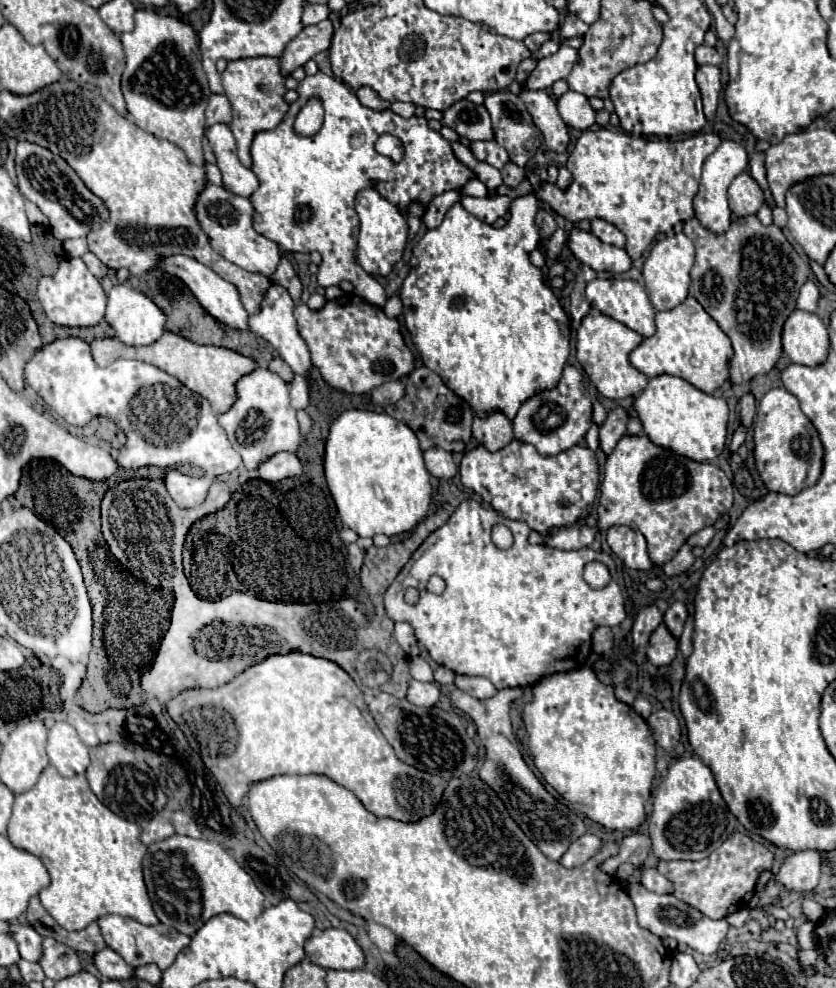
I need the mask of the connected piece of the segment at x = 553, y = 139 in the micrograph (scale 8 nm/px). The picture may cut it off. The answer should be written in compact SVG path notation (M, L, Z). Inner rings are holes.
M522 89L520 99L528 107L534 125L542 131L546 147L556 153L564 153L568 149L570 135L566 123L558 115L554 99L546 91L528 91L528 89Z

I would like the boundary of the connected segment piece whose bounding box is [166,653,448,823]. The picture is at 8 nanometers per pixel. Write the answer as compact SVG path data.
M304 653L266 657L220 689L188 689L180 693L180 697L166 703L166 711L178 723L192 749L202 757L204 765L214 773L232 807L240 807L248 789L258 781L274 775L316 773L350 789L376 817L414 823L434 813L448 785L446 779L418 771L396 757L380 729L376 729L364 705L362 691L344 669L328 659L308 657Z

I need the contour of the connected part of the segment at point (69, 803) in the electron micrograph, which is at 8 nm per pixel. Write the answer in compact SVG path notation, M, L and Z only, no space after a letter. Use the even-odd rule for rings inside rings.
M49 759L48 767L42 771L38 783L30 791L16 795L12 817L8 823L8 839L12 841L12 845L40 857L40 861L48 869L50 885L44 887L38 897L44 909L64 929L80 931L108 913L132 917L144 925L158 923L142 879L142 857L146 853L146 845L140 841L140 827L114 815L106 805L102 805L90 791L84 775L74 775L70 779L62 777L60 773L56 773Z

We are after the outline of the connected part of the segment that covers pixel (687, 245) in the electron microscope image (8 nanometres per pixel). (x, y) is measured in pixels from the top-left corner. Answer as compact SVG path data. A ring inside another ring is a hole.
M674 235L670 239L658 241L652 249L650 255L646 257L642 275L646 283L646 291L650 295L652 305L656 311L668 311L680 305L688 297L688 287L690 287L690 269L694 263L694 243L684 235Z

